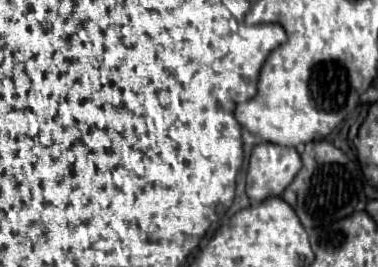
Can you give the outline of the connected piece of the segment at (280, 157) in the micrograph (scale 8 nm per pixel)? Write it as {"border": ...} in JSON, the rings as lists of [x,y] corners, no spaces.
{"border":[[[273,143],[255,145],[247,169],[247,195],[261,203],[269,197],[281,197],[285,187],[301,169],[301,157],[295,147]]]}

